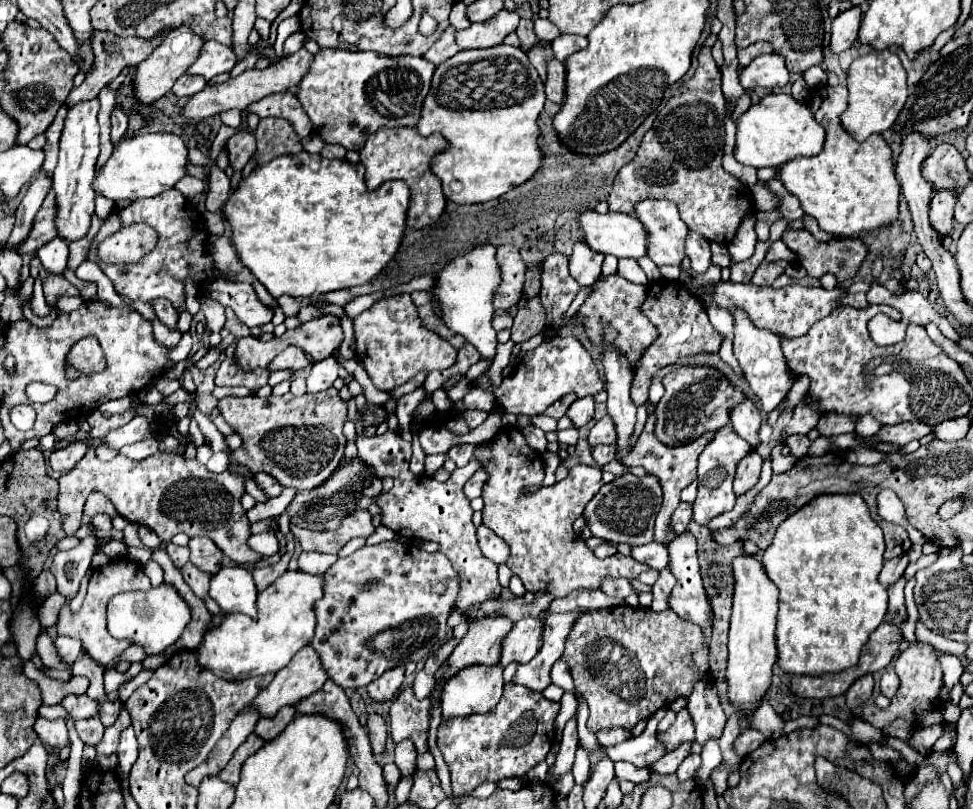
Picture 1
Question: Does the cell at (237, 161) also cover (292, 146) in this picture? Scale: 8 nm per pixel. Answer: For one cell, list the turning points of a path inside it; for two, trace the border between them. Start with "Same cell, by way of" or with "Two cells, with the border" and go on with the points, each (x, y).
Two cells, with the border (252, 158), (255, 152), (257, 151), (257, 140), (254, 134)

